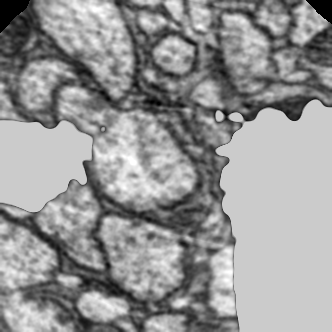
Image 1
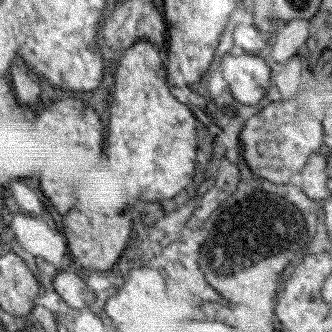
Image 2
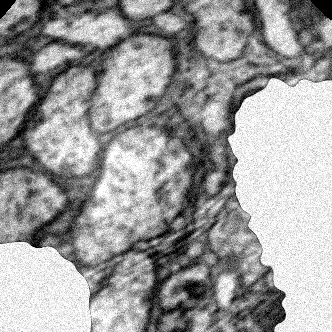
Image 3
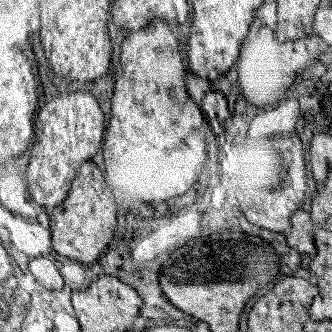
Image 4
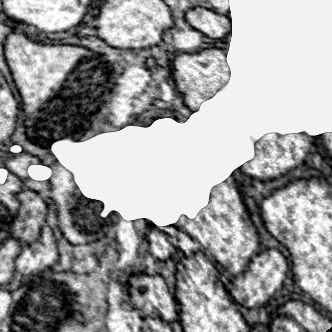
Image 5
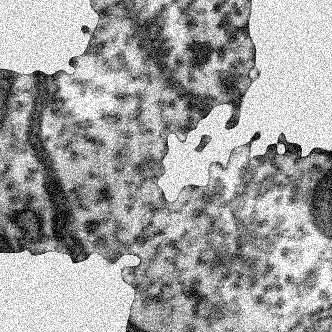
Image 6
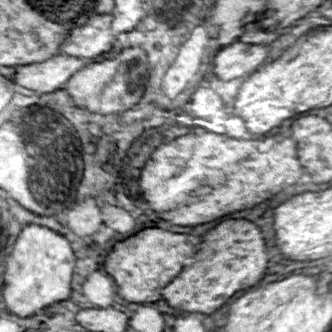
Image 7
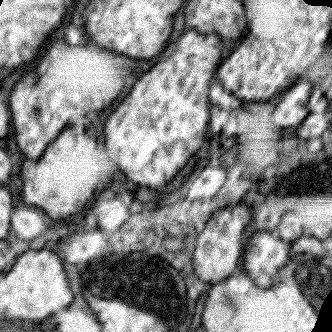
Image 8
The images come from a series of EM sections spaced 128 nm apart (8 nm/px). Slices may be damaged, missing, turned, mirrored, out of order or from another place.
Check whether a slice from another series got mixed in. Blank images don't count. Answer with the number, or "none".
6

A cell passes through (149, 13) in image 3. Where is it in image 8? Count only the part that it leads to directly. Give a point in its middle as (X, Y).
(0, 202)

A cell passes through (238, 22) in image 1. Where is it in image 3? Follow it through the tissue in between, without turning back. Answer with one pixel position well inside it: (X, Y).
(246, 234)

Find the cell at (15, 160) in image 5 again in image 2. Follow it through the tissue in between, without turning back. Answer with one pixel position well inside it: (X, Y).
(315, 172)

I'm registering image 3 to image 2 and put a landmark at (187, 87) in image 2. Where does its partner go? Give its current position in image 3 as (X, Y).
(151, 255)

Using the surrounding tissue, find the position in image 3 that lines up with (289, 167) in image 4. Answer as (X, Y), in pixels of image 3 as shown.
(254, 248)

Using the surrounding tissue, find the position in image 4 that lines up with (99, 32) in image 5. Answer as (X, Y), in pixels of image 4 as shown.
(136, 317)

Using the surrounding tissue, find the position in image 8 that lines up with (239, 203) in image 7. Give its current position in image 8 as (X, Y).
(144, 91)

